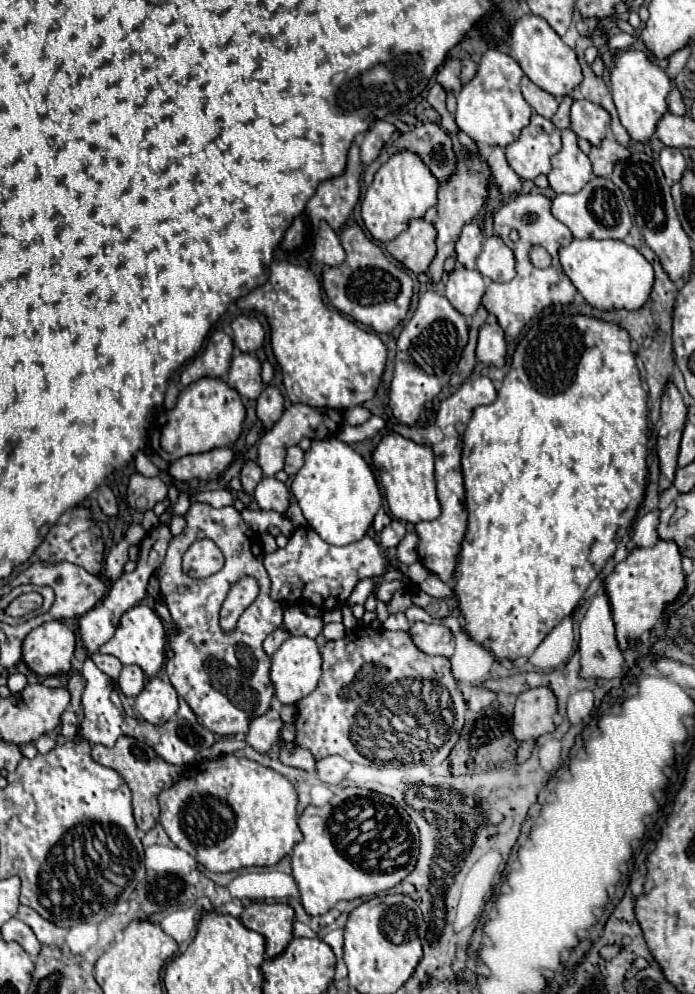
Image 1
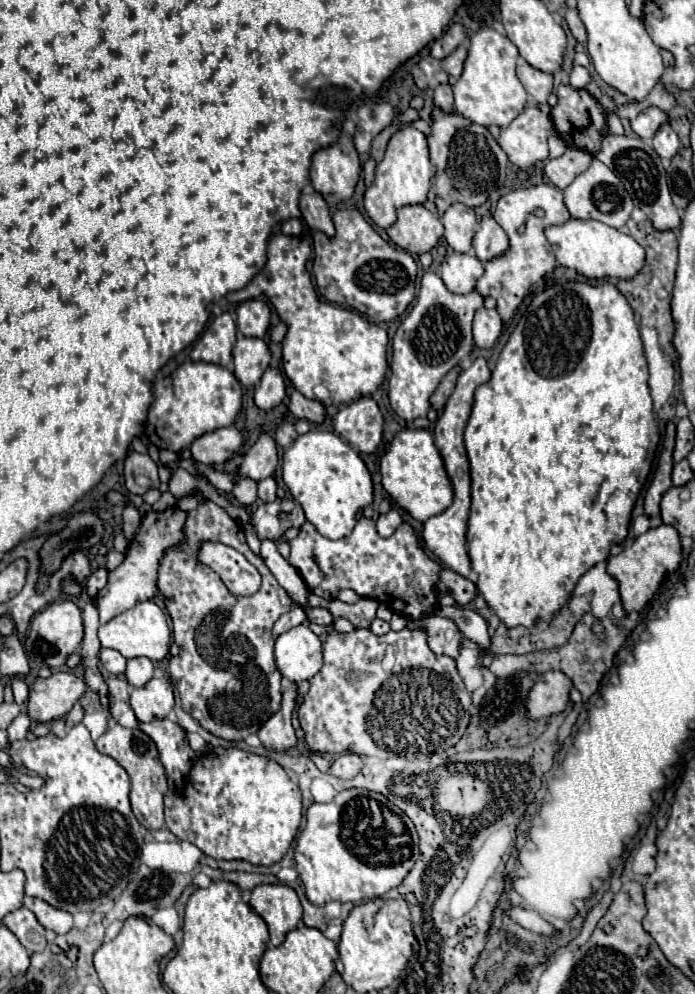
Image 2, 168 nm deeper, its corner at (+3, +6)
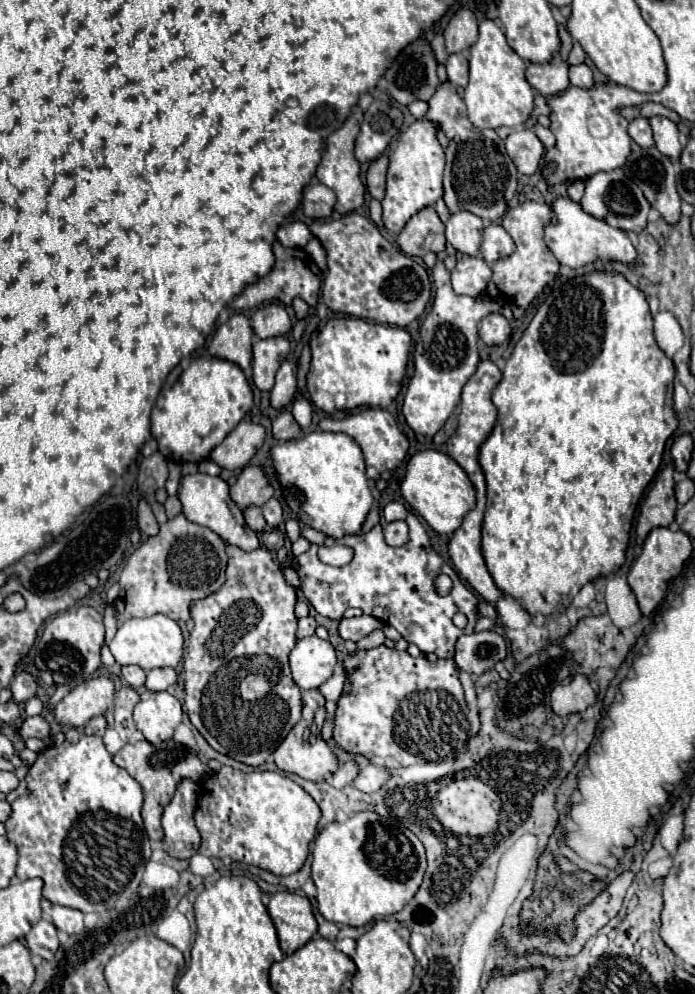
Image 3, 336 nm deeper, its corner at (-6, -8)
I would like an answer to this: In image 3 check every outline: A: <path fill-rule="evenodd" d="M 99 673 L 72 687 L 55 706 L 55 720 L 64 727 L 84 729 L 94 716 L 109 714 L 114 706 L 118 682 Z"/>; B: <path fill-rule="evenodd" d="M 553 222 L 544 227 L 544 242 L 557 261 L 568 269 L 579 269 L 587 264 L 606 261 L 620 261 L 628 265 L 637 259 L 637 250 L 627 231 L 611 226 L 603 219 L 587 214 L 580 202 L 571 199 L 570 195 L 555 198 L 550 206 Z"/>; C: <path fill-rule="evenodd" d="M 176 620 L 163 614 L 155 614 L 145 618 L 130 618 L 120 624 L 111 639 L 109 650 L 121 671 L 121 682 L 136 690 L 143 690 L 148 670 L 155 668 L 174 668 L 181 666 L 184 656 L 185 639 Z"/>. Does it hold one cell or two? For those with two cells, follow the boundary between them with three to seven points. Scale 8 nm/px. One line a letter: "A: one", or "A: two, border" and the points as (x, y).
A: one
B: one
C: two, border (119, 667), (136, 664), (146, 671)

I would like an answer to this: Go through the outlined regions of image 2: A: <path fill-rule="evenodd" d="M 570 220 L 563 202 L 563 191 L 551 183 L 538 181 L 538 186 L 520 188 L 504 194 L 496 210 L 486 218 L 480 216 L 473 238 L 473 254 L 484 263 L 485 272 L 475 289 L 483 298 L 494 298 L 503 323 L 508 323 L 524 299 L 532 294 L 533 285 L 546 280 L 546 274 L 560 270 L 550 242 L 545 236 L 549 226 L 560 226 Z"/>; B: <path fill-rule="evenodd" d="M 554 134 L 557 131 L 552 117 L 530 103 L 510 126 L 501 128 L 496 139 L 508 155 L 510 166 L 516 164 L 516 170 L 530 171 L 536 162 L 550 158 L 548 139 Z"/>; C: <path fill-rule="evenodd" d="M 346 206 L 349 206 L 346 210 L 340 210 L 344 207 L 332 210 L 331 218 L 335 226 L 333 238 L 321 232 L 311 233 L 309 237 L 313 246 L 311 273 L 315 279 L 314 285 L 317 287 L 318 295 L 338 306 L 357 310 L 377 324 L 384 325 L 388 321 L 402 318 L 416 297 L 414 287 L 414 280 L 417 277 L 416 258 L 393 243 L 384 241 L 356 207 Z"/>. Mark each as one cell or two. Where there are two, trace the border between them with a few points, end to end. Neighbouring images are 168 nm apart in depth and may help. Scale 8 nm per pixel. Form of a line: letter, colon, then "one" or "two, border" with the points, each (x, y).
A: two, border (491, 213), (493, 219), (507, 235), (508, 247), (504, 253), (488, 259), (484, 263)
B: one
C: one

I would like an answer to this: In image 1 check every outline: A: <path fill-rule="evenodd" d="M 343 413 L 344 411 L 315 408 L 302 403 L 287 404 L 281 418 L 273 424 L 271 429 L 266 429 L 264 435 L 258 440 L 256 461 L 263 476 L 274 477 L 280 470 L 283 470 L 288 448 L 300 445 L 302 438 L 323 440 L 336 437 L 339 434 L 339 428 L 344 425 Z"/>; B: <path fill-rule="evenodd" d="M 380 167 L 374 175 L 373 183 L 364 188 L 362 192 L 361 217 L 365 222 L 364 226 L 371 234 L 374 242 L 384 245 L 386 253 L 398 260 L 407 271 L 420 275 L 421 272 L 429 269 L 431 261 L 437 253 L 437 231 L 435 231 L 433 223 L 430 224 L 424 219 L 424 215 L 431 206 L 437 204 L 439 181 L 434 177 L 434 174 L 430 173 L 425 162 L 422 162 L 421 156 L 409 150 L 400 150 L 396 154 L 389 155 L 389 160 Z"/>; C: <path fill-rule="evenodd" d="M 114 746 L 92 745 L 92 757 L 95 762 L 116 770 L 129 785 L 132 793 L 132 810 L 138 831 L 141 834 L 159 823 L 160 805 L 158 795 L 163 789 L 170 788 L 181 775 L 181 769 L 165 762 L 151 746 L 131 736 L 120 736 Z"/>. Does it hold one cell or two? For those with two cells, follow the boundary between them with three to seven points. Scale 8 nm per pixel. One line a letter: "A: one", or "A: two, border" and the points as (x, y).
A: one
B: two, border (423, 217), (414, 217), (404, 229), (384, 245)
C: one

